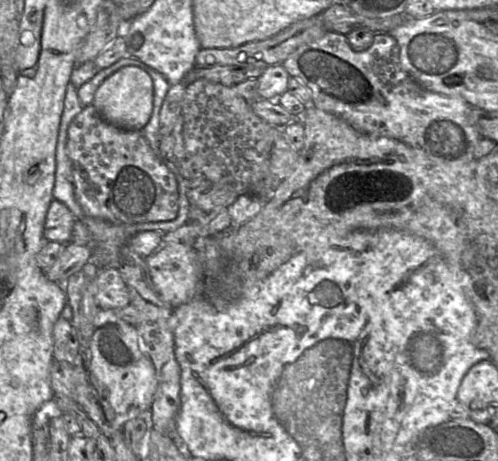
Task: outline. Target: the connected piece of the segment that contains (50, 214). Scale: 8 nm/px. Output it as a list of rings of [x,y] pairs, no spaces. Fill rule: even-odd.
[[[52,200],[45,219],[44,237],[48,241],[66,244],[72,239],[72,232],[77,218],[62,202]]]

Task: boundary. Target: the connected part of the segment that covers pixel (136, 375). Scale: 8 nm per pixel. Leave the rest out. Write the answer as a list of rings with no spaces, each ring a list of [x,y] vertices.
[[[99,309],[93,327],[90,342],[91,369],[107,390],[109,403],[120,419],[120,424],[151,411],[158,380],[153,363],[141,348],[136,327],[121,320],[112,309]]]

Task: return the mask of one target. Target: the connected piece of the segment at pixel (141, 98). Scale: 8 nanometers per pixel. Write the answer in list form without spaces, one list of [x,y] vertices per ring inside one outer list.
[[[124,66],[99,85],[92,104],[109,123],[119,128],[140,131],[148,123],[153,109],[152,79],[139,67]]]

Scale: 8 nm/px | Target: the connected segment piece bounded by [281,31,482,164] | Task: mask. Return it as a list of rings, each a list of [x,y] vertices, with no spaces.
[[[326,31],[324,34],[309,43],[297,48],[281,64],[288,72],[290,77],[295,77],[303,82],[312,93],[312,105],[320,110],[331,113],[344,121],[348,122],[357,130],[376,137],[389,137],[401,140],[409,145],[426,151],[439,157],[445,164],[476,164],[474,150],[478,141],[482,138],[476,127],[471,122],[472,108],[464,99],[451,97],[428,91],[419,85],[400,64],[400,48],[396,39],[390,34],[375,34],[372,45],[364,51],[354,51],[348,43],[346,35]]]

